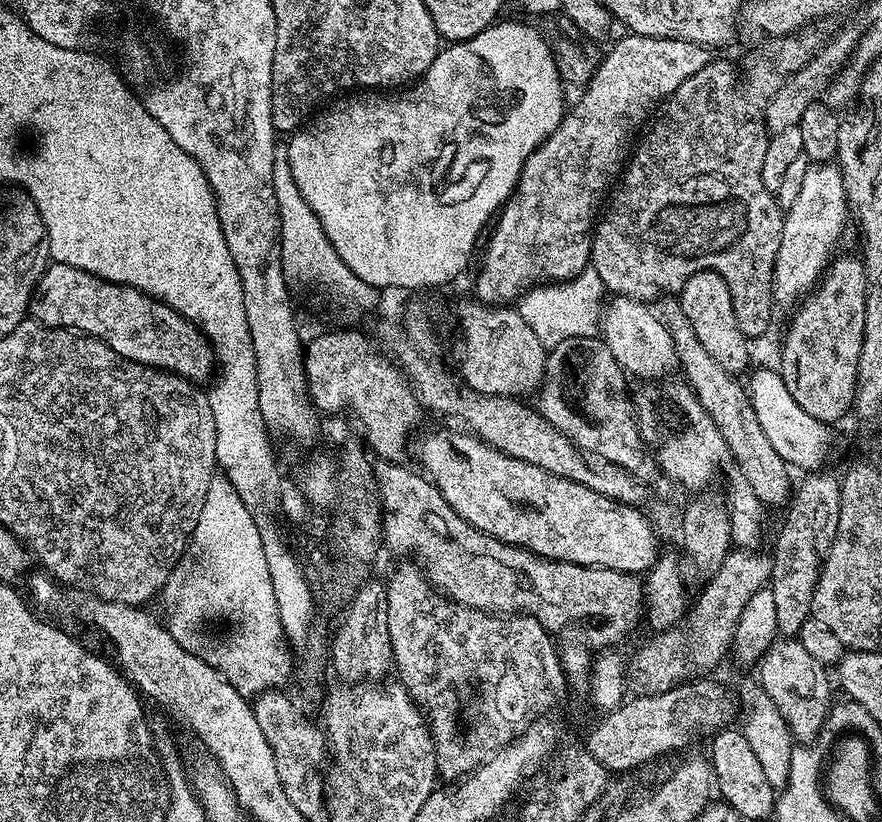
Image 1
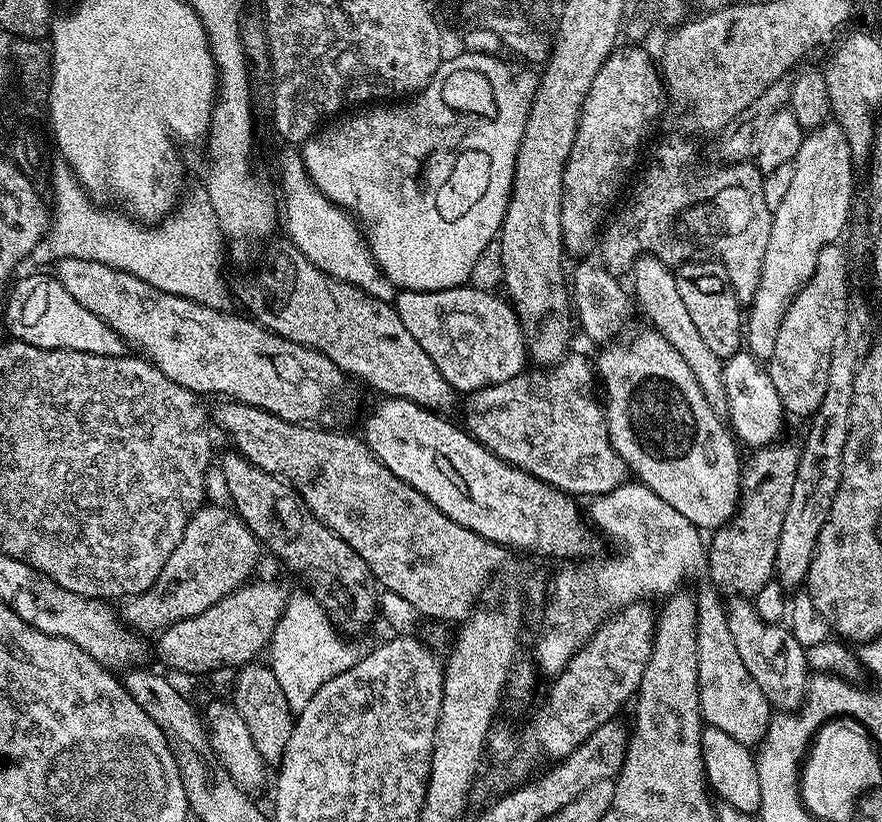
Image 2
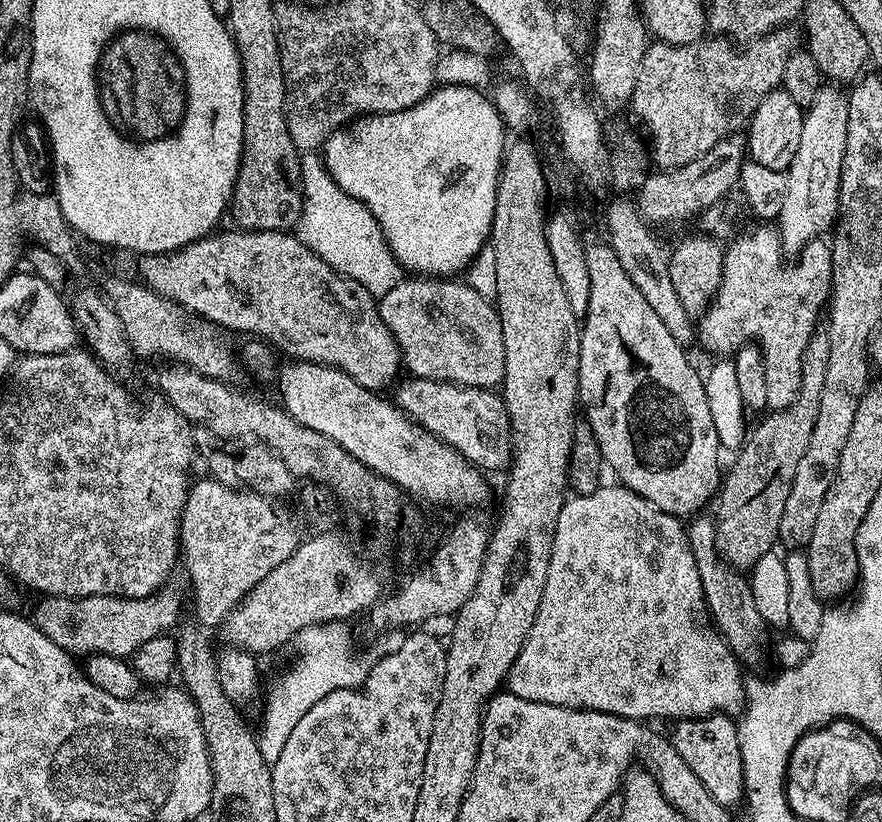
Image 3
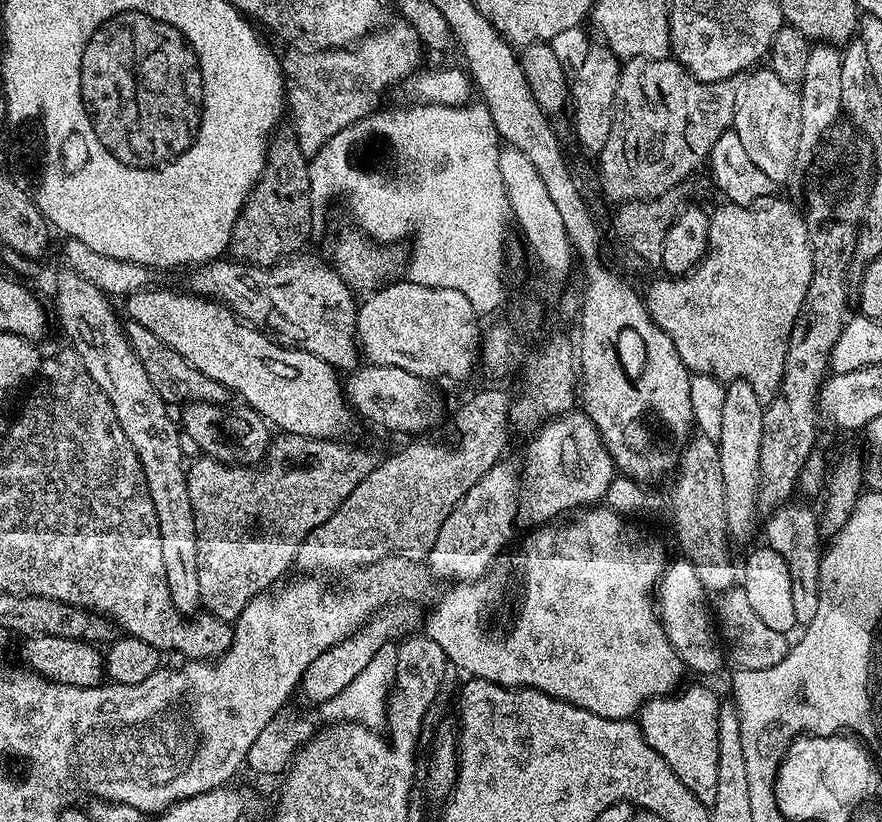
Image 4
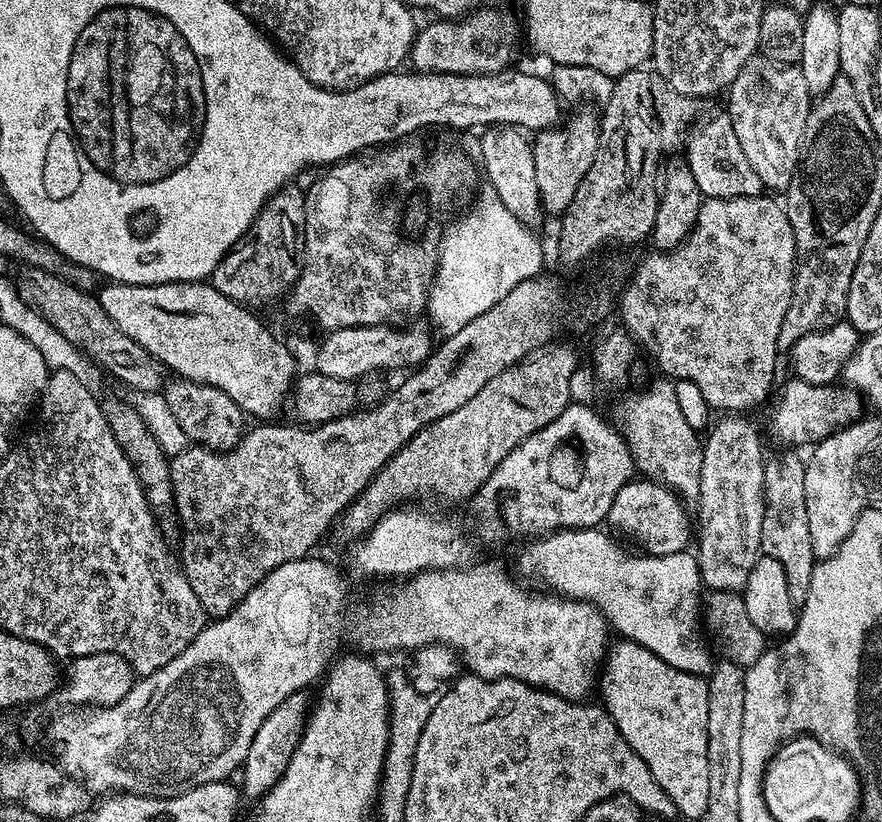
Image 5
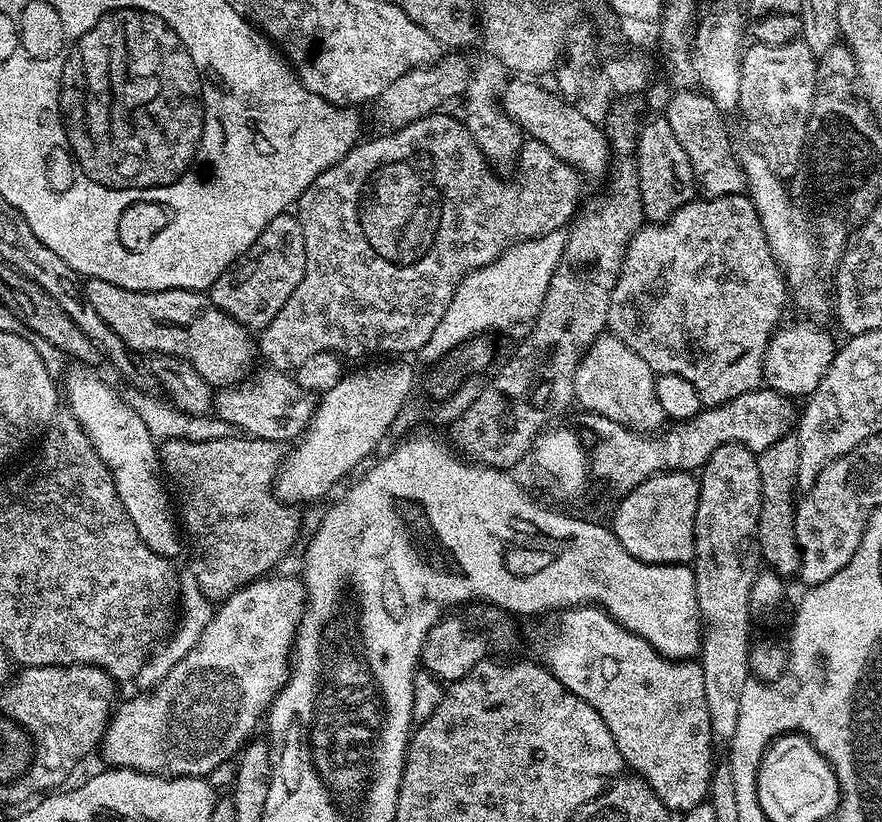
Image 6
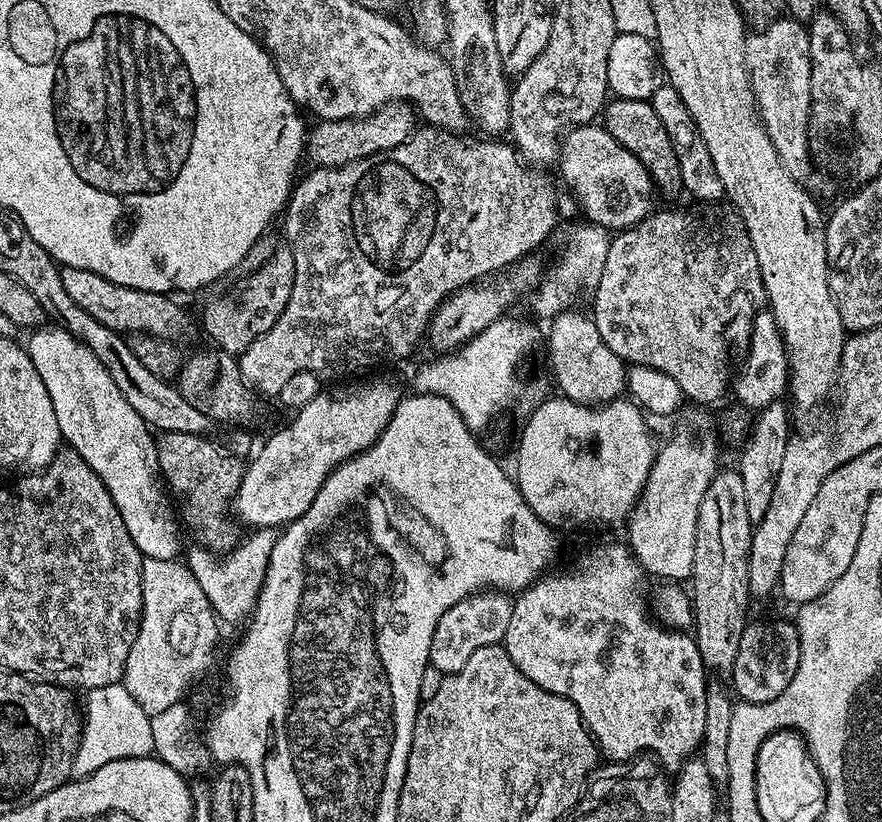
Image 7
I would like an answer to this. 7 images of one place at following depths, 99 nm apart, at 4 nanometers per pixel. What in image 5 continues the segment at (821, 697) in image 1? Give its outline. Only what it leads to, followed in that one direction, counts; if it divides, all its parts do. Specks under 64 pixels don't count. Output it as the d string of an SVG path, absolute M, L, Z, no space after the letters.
M668 378L659 379L649 388L626 397L624 404L617 406L616 416L624 420L622 435L628 443L635 471L641 477L667 485L682 501L696 502L700 499L702 482L702 436L686 422L686 418L682 418L675 383Z

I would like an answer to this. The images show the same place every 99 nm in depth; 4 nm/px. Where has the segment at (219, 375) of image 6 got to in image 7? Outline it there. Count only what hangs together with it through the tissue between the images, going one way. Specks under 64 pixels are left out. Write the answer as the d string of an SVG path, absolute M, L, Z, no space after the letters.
M61 267L60 277L66 294L70 294L74 303L82 306L82 310L86 310L90 318L98 318L102 326L110 326L115 332L157 336L163 340L180 342L192 328L192 320L188 317L187 310L182 305L175 304L171 295L118 286L118 282L110 282L110 278L94 274L94 270Z

